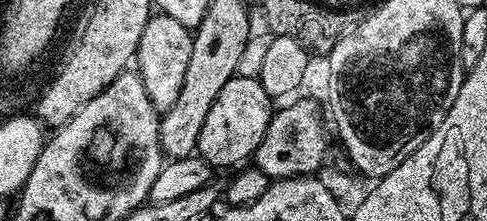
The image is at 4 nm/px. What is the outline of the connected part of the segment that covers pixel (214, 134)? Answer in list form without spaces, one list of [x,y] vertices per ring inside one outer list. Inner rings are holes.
[[[231,76],[226,86],[222,86],[218,98],[214,98],[214,106],[210,106],[210,114],[206,114],[206,122],[202,122],[196,152],[216,170],[232,167],[235,169],[243,165],[247,161],[244,159],[247,156],[249,159],[255,153],[266,134],[266,126],[274,115],[272,104],[274,104],[273,97],[266,94],[259,79]]]

